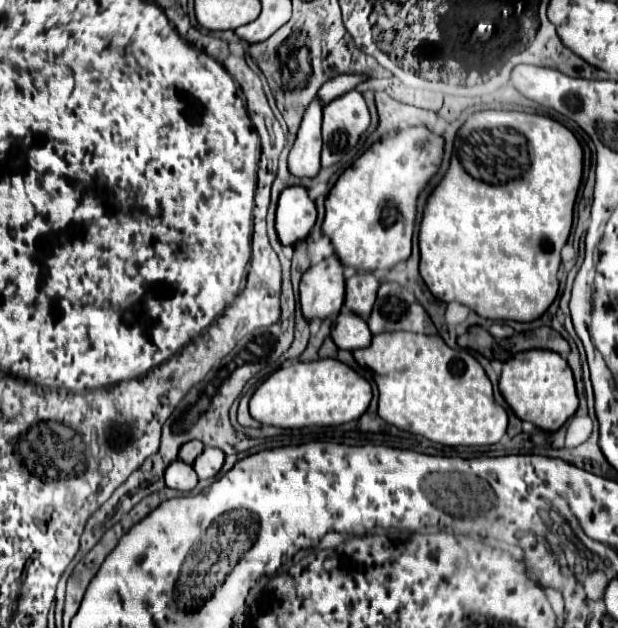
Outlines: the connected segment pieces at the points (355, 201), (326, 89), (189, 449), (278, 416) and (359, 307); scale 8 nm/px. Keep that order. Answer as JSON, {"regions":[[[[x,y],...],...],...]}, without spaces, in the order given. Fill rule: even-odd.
{"regions":[[[[416,125],[416,127],[408,127],[408,129],[402,129],[398,133],[394,133],[392,137],[384,139],[384,141],[376,141],[352,167],[348,167],[336,181],[336,185],[330,189],[328,197],[326,197],[326,217],[324,217],[324,223],[322,223],[322,231],[324,235],[330,237],[332,245],[334,245],[334,251],[336,255],[340,257],[340,261],[344,265],[352,265],[356,271],[388,271],[392,269],[396,263],[400,261],[406,261],[410,257],[410,251],[412,251],[412,235],[414,235],[414,223],[416,223],[416,203],[418,203],[418,195],[422,193],[422,189],[428,185],[428,181],[438,173],[440,169],[440,163],[442,163],[442,155],[444,155],[444,139],[436,133],[432,133],[428,127],[422,127],[422,125]]],[[[354,73],[336,75],[334,79],[326,81],[326,83],[320,87],[318,99],[320,99],[322,107],[324,107],[324,105],[328,105],[330,101],[334,101],[336,97],[340,97],[340,95],[344,95],[344,93],[356,89],[356,85],[360,85],[360,83],[368,81],[368,79],[370,79],[368,75],[354,75]]],[[[188,441],[188,443],[184,443],[182,449],[180,449],[180,459],[192,465],[194,459],[202,453],[202,449],[204,449],[202,441]]],[[[338,359],[296,363],[272,373],[252,395],[250,415],[262,425],[300,429],[310,425],[342,425],[360,419],[372,401],[370,383]]],[[[356,273],[350,279],[346,279],[346,301],[344,305],[358,313],[362,319],[368,319],[370,309],[376,301],[376,291],[380,287],[380,281],[374,273]]]]}

